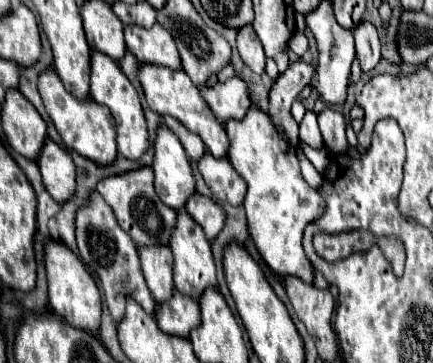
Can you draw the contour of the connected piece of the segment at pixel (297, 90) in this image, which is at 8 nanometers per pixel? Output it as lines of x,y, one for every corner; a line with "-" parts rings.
304,61
292,63
272,85
268,93
268,115
278,131
278,135
288,141
294,149
298,147
298,123
294,121
290,107
292,103
299,99
302,89
312,83
314,69
312,65

